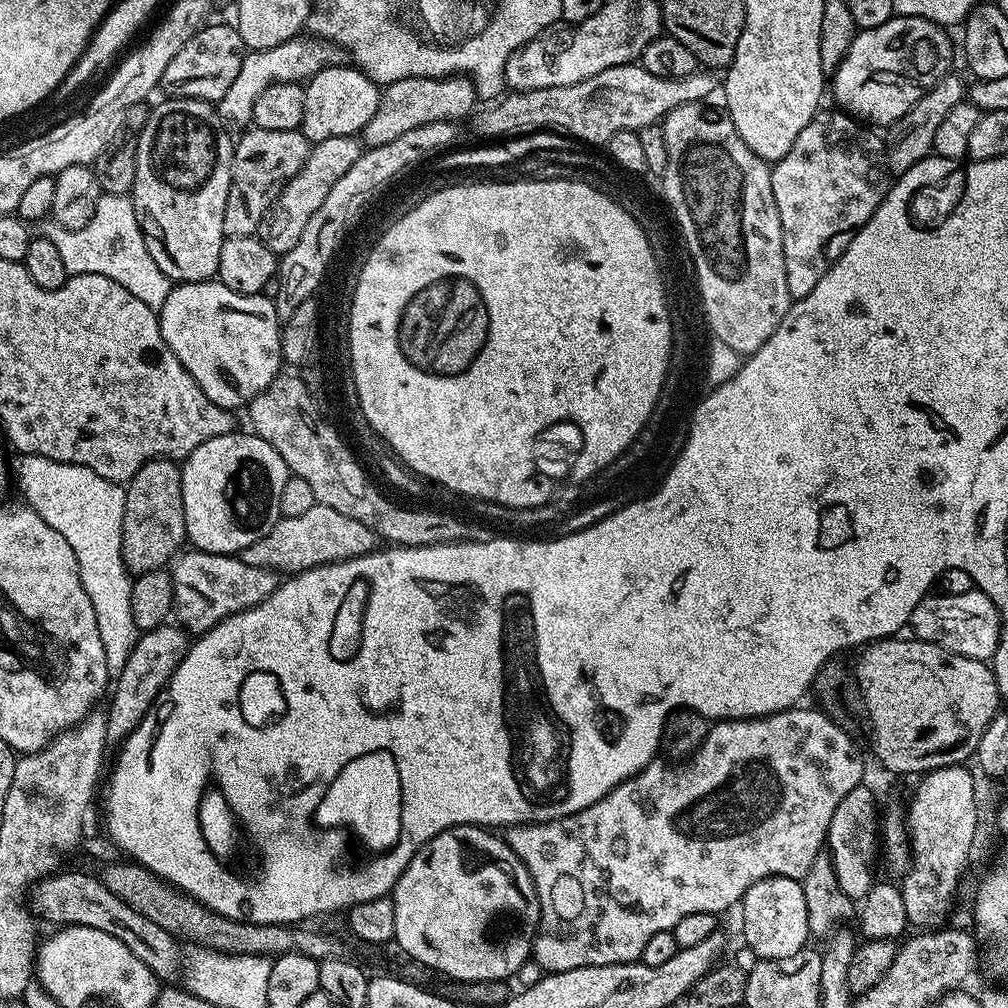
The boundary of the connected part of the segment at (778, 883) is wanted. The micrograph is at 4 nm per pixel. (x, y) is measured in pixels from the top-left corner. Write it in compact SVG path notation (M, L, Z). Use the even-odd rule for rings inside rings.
M785 876L762 878L746 890L738 905L739 912L744 923L744 940L756 960L790 958L790 954L798 954L809 943L806 894L801 881Z

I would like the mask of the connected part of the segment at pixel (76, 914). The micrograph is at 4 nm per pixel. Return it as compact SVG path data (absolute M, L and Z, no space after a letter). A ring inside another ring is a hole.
M57 871L51 876L45 877L40 881L36 892L36 908L34 904L34 912L37 917L45 916L48 920L54 920L58 926L67 926L69 924L77 924L78 926L90 926L94 930L106 930L106 934L114 934L114 938L118 938L118 942L122 942L126 946L130 946L130 950L134 950L134 954L138 958L142 958L142 962L146 962L146 966L150 966L150 970L156 975L156 979L161 982L172 982L176 975L182 972L182 948L178 943L177 937L171 936L166 930L162 930L162 926L158 926L158 922L150 922L150 918L146 918L122 900L118 898L118 894L112 894L110 890L106 890L106 886L100 881L99 875L92 874L87 876L84 872L64 872Z

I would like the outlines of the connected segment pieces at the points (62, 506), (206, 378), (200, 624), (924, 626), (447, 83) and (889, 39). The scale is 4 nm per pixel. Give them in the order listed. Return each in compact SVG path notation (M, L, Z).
M27 454L19 459L14 464L14 480L16 476L16 484L24 495L23 503L36 511L46 526L54 526L54 530L70 542L70 550L74 550L74 558L78 558L78 574L86 594L90 594L94 618L98 618L106 666L126 666L126 658L130 658L130 650L136 645L138 629L130 610L130 573L122 558L124 488L81 464Z
M219 278L185 284L176 282L170 294L166 294L166 302L162 302L158 315L166 346L170 346L170 350L174 350L174 358L186 366L190 378L202 386L202 394L218 406L229 410L243 409L258 393L266 390L266 386L270 386L275 376L281 375L282 322L276 313L275 303L264 295L243 296L230 290L230 286L223 284Z
M199 550L185 551L171 565L170 571L174 582L172 607L175 619L192 634L208 632L228 616L253 608L255 604L274 594L274 590L282 582L281 577L270 568L246 566L246 562L235 555L216 556L213 552Z
M973 590L966 594L954 594L953 596L929 594L924 597L922 602L918 602L918 606L914 606L910 628L911 631L916 631L913 632L915 639L937 644L939 648L945 648L954 654L962 654L966 658L988 662L992 659L1000 637L1000 615L996 612L994 602L990 602L988 595L979 590Z
M463 74L438 78L402 78L402 82L389 84L381 91L378 110L374 110L374 118L366 122L362 140L370 148L386 146L386 142L394 142L394 138L407 134L409 130L418 130L418 126L430 126L430 122L463 121L463 116L468 118L473 115L477 104L476 87Z
M893 16L882 26L857 31L850 50L830 76L830 96L849 116L872 126L892 124L928 88L949 75L952 40L941 25L926 18Z

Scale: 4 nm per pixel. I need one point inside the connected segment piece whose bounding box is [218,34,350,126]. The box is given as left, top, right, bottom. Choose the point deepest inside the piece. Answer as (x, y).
(297, 60)

